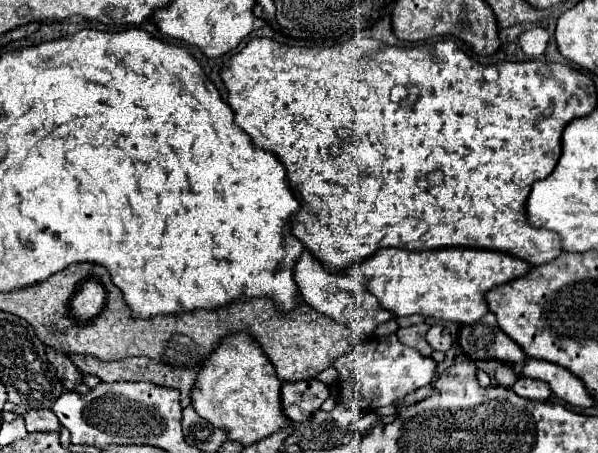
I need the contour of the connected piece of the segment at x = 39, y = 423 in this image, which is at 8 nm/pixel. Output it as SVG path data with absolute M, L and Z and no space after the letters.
M30 410L24 416L28 432L60 432L62 424L52 410Z

